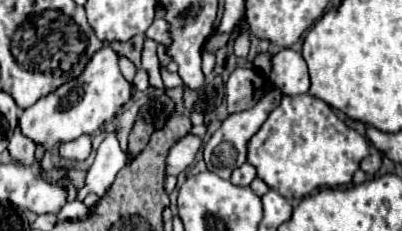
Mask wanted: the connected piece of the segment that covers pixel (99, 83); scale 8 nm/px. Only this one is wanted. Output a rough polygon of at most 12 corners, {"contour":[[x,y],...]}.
{"contour":[[116,52],[20,114],[50,150],[100,130],[128,98]]}

